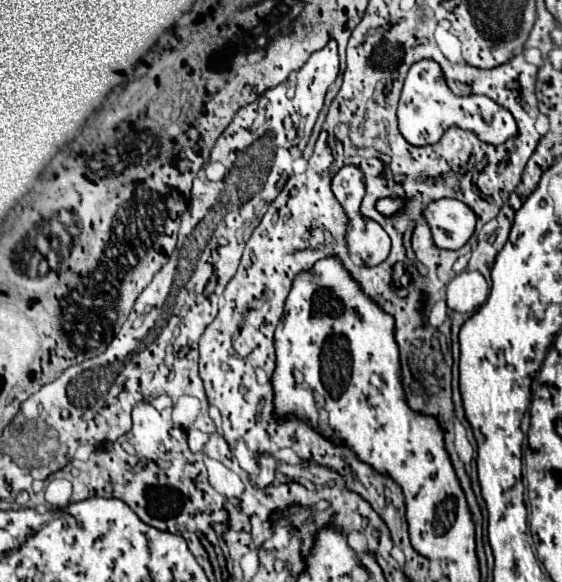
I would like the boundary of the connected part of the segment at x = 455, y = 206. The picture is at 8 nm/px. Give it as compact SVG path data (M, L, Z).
M441 198L425 208L425 219L435 245L443 250L457 250L475 230L475 214L455 198Z

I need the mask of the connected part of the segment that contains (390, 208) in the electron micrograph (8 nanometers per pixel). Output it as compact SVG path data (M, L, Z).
M383 198L381 202L377 202L377 210L381 210L381 214L395 214L395 210L399 210L399 208L401 208L399 198L395 198L395 200Z

